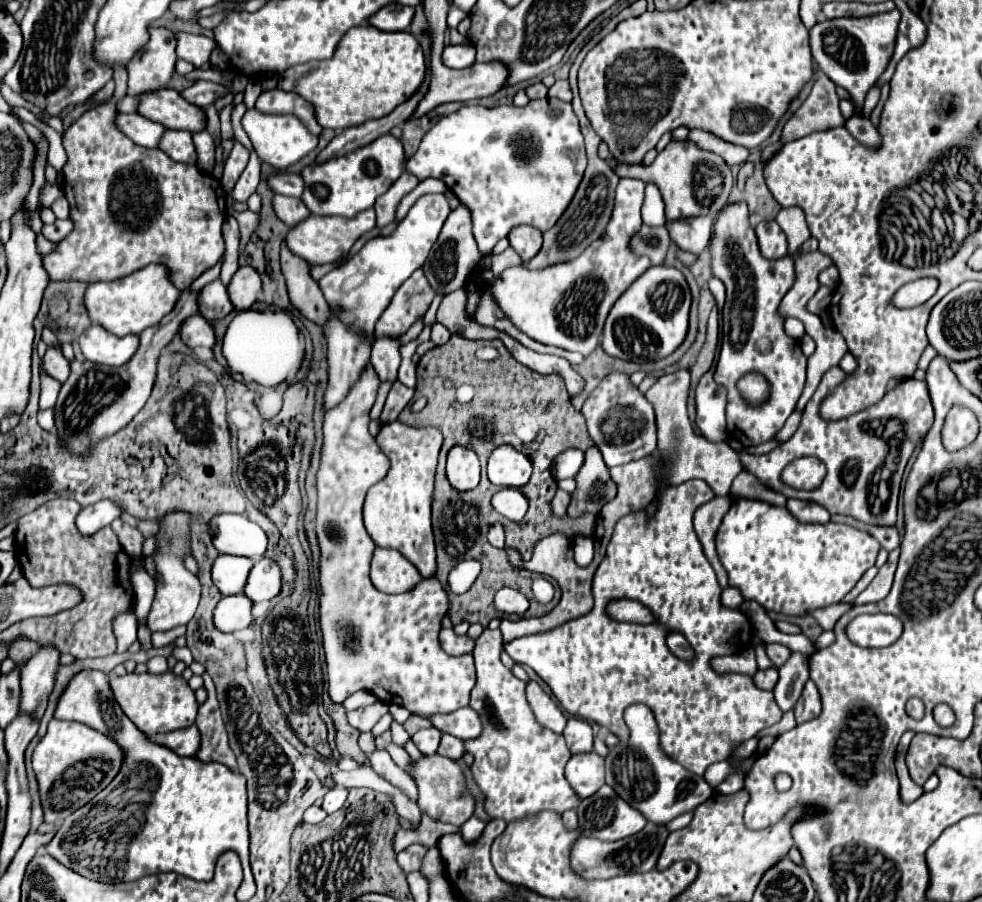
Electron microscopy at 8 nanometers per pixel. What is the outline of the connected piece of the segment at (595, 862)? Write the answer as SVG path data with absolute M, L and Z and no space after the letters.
M648 823L640 833L626 837L622 841L614 841L614 843L606 843L606 841L580 835L570 849L570 869L586 881L610 879L610 877L626 875L626 873L646 873L654 869L666 837L668 837L668 829L654 825L654 823Z

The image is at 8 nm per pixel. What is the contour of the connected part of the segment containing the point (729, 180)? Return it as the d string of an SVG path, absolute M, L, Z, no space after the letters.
M684 139L684 141L670 141L664 151L658 153L658 157L654 159L654 163L650 167L628 167L622 165L620 171L616 171L618 177L638 177L642 181L654 181L664 197L664 205L666 205L666 219L680 219L680 217L690 217L690 215L716 215L728 201L734 177L730 167L726 165L726 161L712 153L712 151L702 151L694 141Z

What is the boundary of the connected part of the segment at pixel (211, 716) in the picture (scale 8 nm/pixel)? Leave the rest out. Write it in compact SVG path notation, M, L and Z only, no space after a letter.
M204 673L202 679L204 679L204 689L208 691L208 699L204 705L200 705L196 717L196 727L202 733L202 743L196 757L200 761L216 761L230 769L236 769L236 757L228 745L228 735L220 717L214 683L208 673Z

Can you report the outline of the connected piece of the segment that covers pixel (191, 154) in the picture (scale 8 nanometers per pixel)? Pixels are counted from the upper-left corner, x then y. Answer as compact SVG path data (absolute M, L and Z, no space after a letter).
M166 131L158 145L166 155L170 155L174 161L196 165L196 147L192 143L192 133L188 131Z

